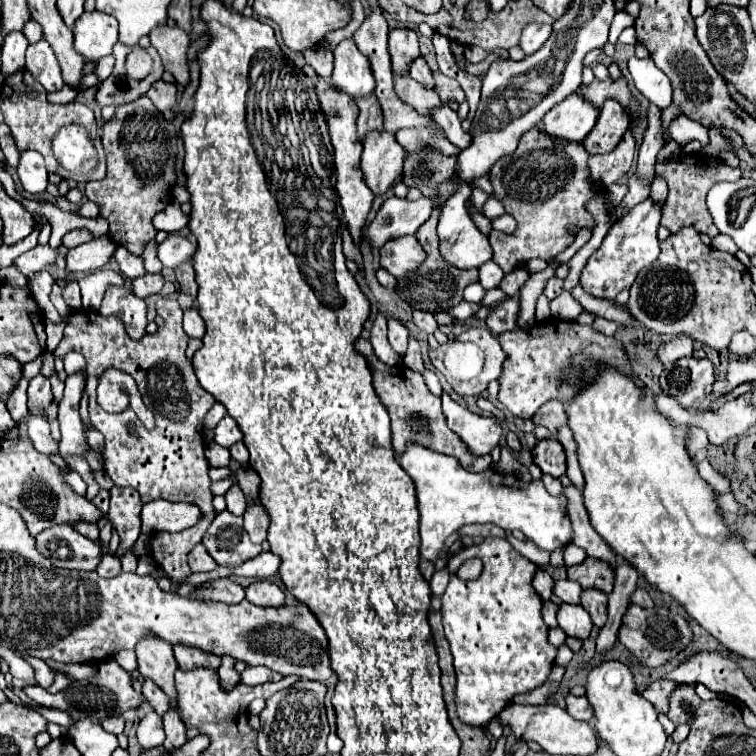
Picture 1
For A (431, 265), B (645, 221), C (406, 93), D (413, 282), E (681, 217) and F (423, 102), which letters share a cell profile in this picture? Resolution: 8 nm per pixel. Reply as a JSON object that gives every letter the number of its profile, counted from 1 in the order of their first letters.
{"A":1,"B":2,"C":3,"D":1,"E":4,"F":3}

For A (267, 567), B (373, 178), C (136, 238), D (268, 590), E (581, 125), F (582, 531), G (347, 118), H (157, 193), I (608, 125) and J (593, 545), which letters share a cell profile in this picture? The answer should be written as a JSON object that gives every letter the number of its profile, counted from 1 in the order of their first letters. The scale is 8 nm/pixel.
{"A":1,"B":2,"C":3,"D":4,"E":5,"F":6,"G":7,"H":3,"I":8,"J":6}

